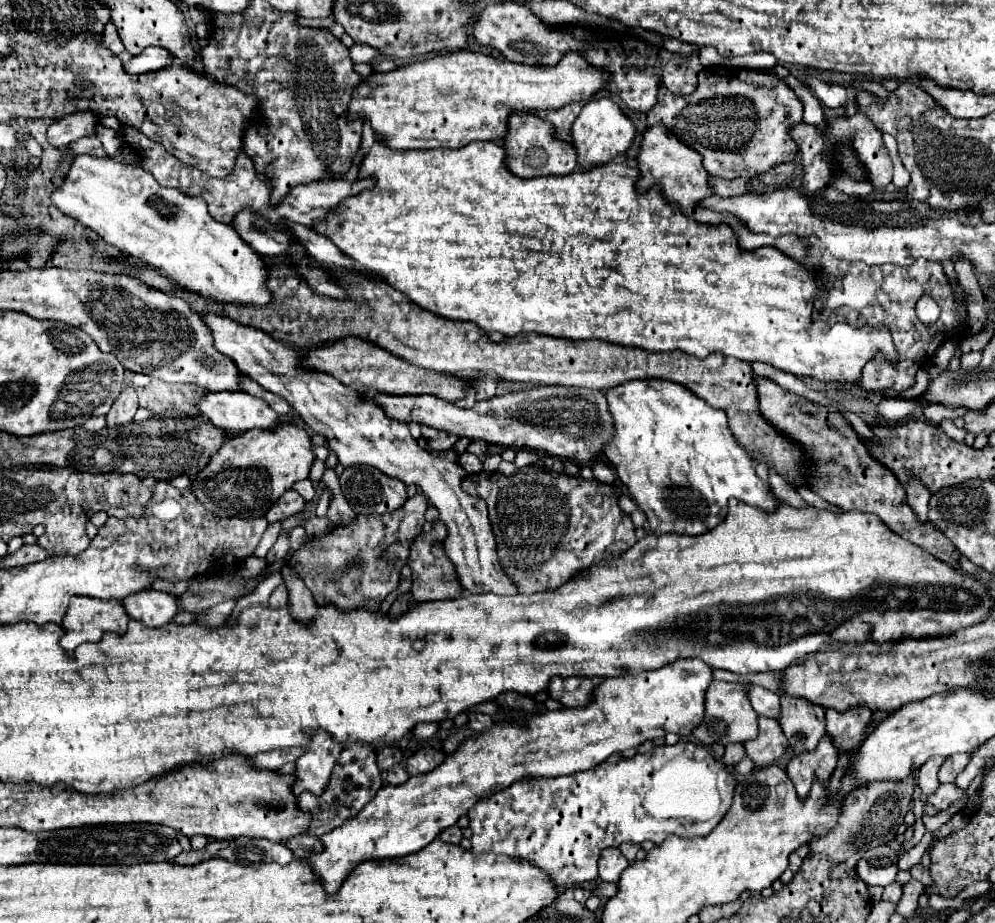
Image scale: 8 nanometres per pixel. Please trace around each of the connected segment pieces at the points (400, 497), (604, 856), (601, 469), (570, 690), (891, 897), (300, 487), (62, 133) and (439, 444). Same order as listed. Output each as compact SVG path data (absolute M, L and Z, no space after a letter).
M351 465L339 475L343 497L359 515L391 513L407 501L407 487L369 465Z
M609 847L601 853L599 859L599 879L617 883L619 875L629 867L629 861L623 857L623 853L615 847Z
M597 459L595 463L593 463L593 473L595 473L595 479L597 481L603 481L603 483L613 483L615 481L615 475L613 475L613 471L605 465L605 461L601 461L601 459Z
M567 677L561 683L561 693L557 701L565 707L585 707L591 703L593 689L601 683L601 677L579 677L579 681L573 681L573 677Z
M891 883L891 885L885 885L883 887L883 901L891 901L891 903L897 903L903 895L903 887L897 885L897 883Z
M311 479L297 481L297 483L293 485L293 489L295 489L295 491L297 491L301 497L305 497L307 501L313 501L313 497L315 497L315 487L313 487Z
M77 111L69 117L53 121L47 129L47 141L53 147L65 147L81 137L95 135L95 125L99 123L97 115L91 111Z
M423 427L423 437L427 439L427 443L433 451L447 451L457 441L457 437L451 435L451 433L443 433L443 431L437 431L437 429L427 429L427 427Z

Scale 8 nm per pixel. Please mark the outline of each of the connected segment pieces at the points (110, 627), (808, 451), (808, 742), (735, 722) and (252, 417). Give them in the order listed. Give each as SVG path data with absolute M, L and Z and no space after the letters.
M71 597L67 617L61 623L65 635L61 637L59 645L63 645L65 651L73 651L81 643L97 643L103 637L103 633L107 633L107 631L125 633L127 623L129 623L129 617L119 601L99 601L93 597Z
M755 377L755 387L759 391L759 413L765 417L765 421L779 429L787 439L801 445L807 459L817 461L815 481L811 481L813 493L843 511L857 509L863 513L873 513L897 535L909 537L913 531L911 537L915 537L931 555L949 563L953 569L961 569L961 553L943 537L943 533L935 529L935 525L931 525L931 521L917 519L907 503L903 483L895 477L895 473L891 473L885 465L879 465L879 461L867 453L865 441L855 433L851 423L837 407L819 405L797 393L783 391L783 387L779 387L775 381L763 377Z
M781 695L781 713L777 723L781 725L793 755L815 749L819 739L827 735L825 709L789 695Z
M713 681L705 693L705 717L699 727L693 729L695 739L701 745L713 745L713 743L745 743L749 739L757 737L757 713L753 711L745 683L725 683L725 681Z
M243 391L207 393L197 405L199 413L205 415L215 427L243 433L249 429L271 431L279 427L277 413L263 401Z

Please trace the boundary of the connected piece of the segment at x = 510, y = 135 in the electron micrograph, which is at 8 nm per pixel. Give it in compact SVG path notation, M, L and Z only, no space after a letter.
M531 111L511 113L507 121L507 137L503 141L507 153L507 169L511 169L513 175L519 175L523 179L541 175L569 175L577 169L575 149L569 143L555 139L551 123L535 117Z

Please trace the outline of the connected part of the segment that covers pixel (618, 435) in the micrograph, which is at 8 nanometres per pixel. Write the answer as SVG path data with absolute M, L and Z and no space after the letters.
M663 379L629 381L607 389L607 403L615 419L615 437L605 449L607 461L613 465L621 483L629 489L631 499L647 515L649 527L655 535L701 535L711 531L727 515L727 501L731 497L755 505L765 511L779 507L779 497L771 491L769 483L755 475L751 455L739 447L733 433L727 427L727 415L721 409L713 409L703 399L695 397L687 387Z

